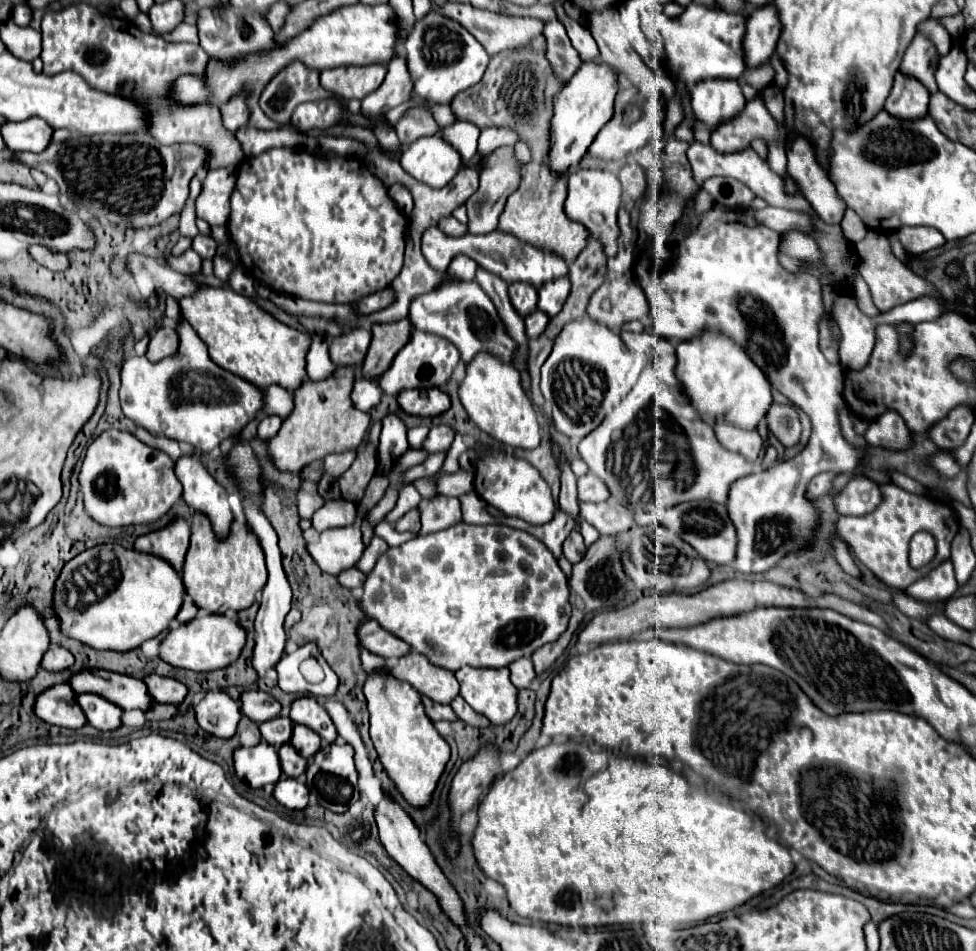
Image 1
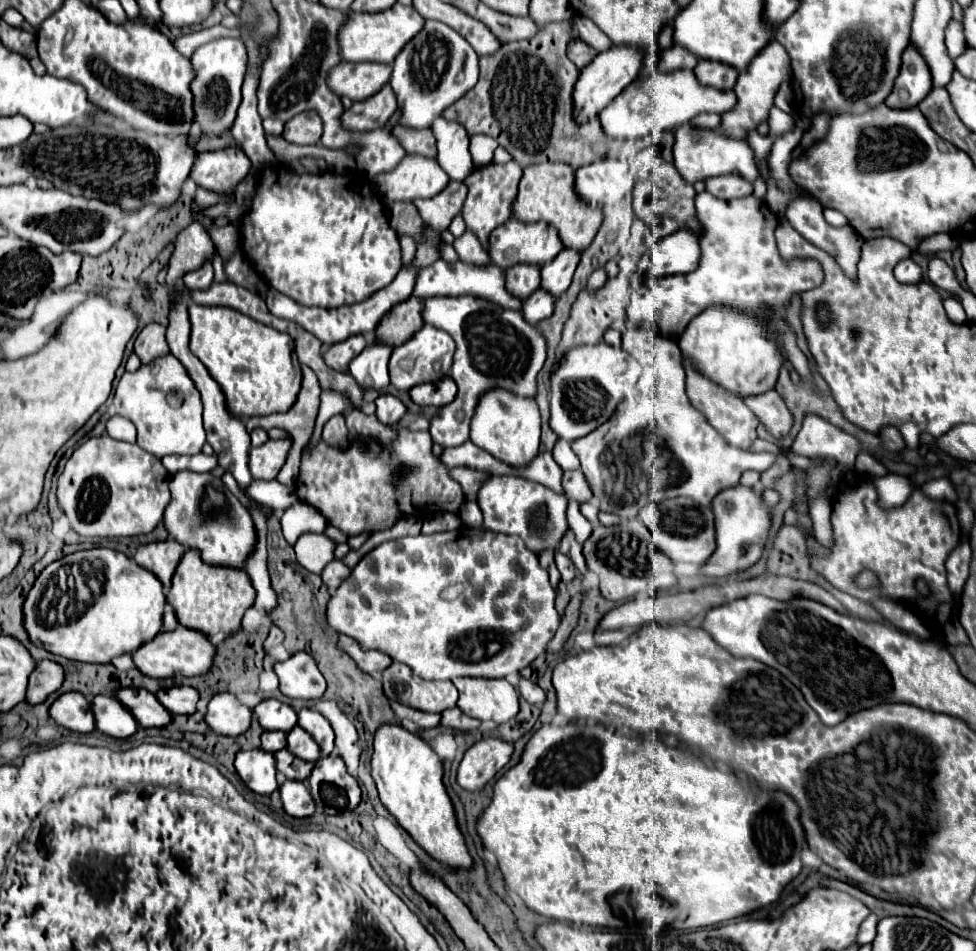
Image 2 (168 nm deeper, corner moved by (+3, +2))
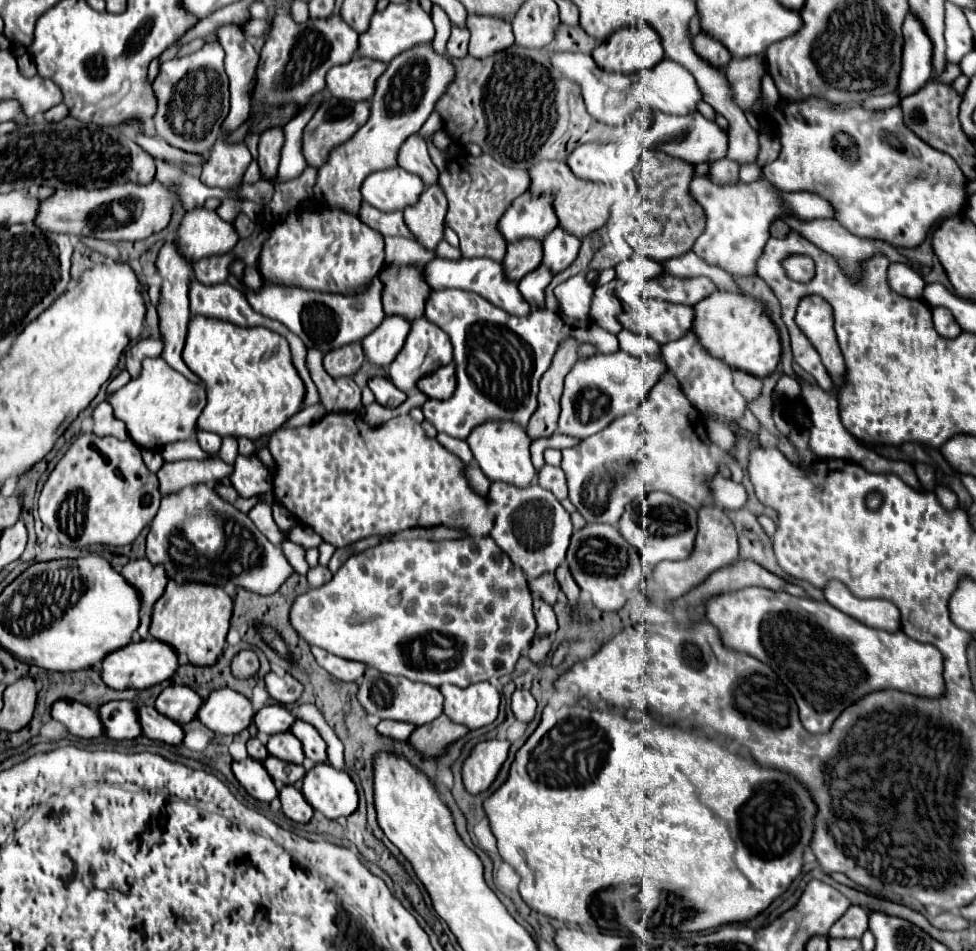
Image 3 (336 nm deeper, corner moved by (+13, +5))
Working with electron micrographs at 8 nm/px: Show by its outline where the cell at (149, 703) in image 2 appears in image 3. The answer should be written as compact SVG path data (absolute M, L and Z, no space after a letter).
M140 707L140 725L144 735L152 741L162 741L166 745L182 745L182 727L172 719L160 715L154 707Z

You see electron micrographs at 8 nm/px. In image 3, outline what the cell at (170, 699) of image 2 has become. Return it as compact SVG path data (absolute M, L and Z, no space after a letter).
M168 687L156 699L156 711L178 725L186 725L196 719L202 707L202 697L198 697L190 687Z

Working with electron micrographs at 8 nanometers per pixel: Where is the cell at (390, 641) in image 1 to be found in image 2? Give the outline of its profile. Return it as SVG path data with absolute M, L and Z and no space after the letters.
M342 636L340 638L340 648L344 648L360 666L360 670L368 672L368 674L380 674L388 664L392 664L392 658L388 658L388 654L382 654L380 650L364 650L354 638L350 636Z

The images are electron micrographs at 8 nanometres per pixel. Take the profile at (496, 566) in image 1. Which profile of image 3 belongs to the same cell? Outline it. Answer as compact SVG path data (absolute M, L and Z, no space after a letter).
M482 537L480 541L470 541L470 539L452 539L452 541L424 541L424 539L414 539L414 541L404 541L404 539L392 539L384 541L372 549L366 549L358 555L352 555L328 581L326 585L318 589L308 589L304 595L296 597L292 607L290 607L290 625L298 633L300 639L304 639L308 645L316 645L326 649L332 655L338 655L342 659L352 659L360 661L368 667L378 669L380 673L388 675L402 675L410 681L422 681L432 687L440 687L444 683L456 685L456 687L468 687L472 683L480 681L492 681L500 679L506 671L512 671L516 661L522 655L522 649L526 649L532 639L534 639L534 627L536 619L532 613L532 595L526 587L526 577L518 567L514 567L498 547L494 547L494 541L490 537Z

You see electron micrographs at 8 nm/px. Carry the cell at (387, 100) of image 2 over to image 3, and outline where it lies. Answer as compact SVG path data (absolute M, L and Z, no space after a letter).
M336 97L326 99L318 111L314 113L314 117L306 123L304 127L304 137L302 137L302 155L308 163L308 167L322 167L330 155L330 151L342 143L346 143L346 139L350 139L350 135L354 135L354 131L358 131L358 127L362 127L362 123L366 123L366 115L368 111L368 103L354 103L354 101L340 101Z

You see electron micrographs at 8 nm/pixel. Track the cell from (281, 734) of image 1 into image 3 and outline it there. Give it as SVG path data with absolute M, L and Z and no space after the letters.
M252 737L252 739L246 743L246 747L248 747L248 757L252 757L252 759L256 759L256 761L264 761L266 755L268 755L266 747L264 747L264 745L260 743L260 739L256 739L256 737Z

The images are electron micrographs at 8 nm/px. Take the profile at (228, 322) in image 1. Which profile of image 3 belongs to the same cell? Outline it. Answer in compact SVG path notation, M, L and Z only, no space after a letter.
M192 319L184 345L184 363L198 375L208 393L208 405L198 417L196 431L212 431L220 437L246 437L258 441L260 437L278 431L292 415L302 409L306 387L292 364L291 351L284 337L266 327L234 327L232 323L218 323L218 319Z

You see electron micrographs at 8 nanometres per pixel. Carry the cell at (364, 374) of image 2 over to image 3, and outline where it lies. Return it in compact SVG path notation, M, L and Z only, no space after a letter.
M386 315L378 329L374 329L364 341L366 359L374 365L390 365L396 353L402 349L404 339L412 323L400 315Z

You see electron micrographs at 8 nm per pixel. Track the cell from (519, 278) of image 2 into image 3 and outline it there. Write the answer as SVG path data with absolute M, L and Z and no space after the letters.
M518 239L506 245L504 271L508 279L520 281L526 273L542 263L542 247L538 239Z

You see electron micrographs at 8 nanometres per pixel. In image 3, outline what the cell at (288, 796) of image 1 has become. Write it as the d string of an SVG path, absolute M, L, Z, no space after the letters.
M284 787L280 791L280 801L282 801L282 811L286 817L290 817L296 823L308 823L312 819L314 809L308 805L304 795L296 787Z

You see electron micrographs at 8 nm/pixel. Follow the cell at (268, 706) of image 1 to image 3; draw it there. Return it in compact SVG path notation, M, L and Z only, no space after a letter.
M278 703L260 709L254 717L254 723L256 723L258 731L264 733L264 735L276 735L276 733L290 731L294 721L296 721L296 717Z

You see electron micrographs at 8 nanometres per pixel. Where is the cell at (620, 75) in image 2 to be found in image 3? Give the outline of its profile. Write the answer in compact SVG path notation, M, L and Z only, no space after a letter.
M640 21L635 27L618 29L612 33L606 41L602 41L594 49L596 63L606 71L618 71L618 73L634 73L644 71L654 65L658 65L664 58L664 49L658 33L645 21Z

